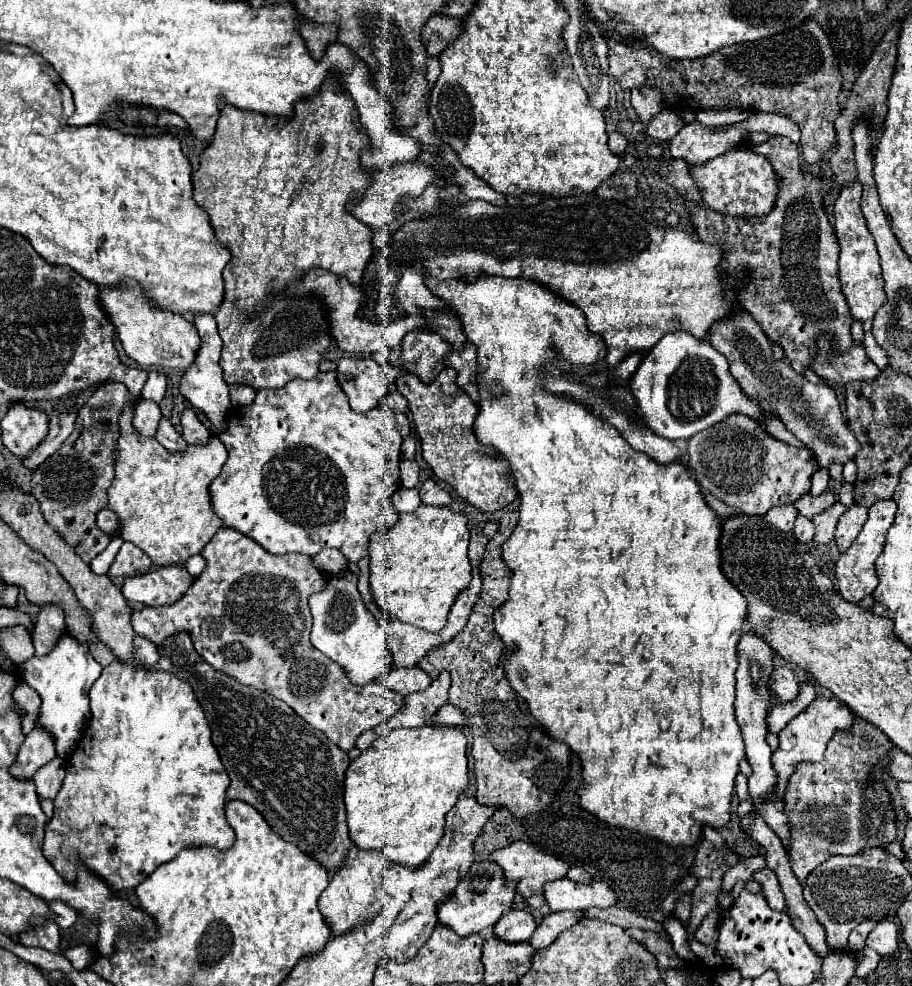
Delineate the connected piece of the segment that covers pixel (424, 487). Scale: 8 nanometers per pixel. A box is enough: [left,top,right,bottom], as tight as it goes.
[420,480,452,506]

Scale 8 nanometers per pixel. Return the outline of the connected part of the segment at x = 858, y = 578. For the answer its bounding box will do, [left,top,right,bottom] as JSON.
[836,500,896,604]

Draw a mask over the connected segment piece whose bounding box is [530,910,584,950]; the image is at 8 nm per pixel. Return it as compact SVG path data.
M554 912L554 914L548 914L544 916L544 920L538 924L534 936L530 938L530 944L536 948L536 950L542 950L546 946L550 946L560 932L572 928L584 914L582 912Z

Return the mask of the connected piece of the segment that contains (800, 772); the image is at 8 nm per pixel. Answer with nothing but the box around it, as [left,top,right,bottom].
[784,718,896,884]

